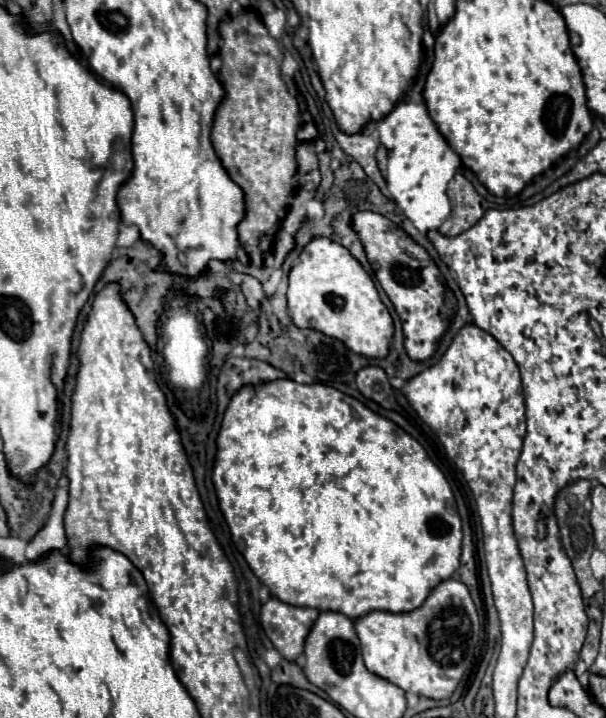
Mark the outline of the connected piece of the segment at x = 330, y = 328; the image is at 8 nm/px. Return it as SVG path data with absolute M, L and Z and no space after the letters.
M315 238L289 272L289 314L297 328L313 328L329 338L341 340L351 352L365 358L385 358L393 338L393 318L381 302L379 292L365 268L351 252L329 240Z

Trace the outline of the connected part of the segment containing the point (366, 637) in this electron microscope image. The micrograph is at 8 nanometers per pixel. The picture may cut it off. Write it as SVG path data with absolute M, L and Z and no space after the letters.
M451 578L441 582L421 608L407 614L371 612L355 620L355 630L369 672L389 680L405 692L431 700L445 700L455 692L463 674L473 664L481 622L467 586Z

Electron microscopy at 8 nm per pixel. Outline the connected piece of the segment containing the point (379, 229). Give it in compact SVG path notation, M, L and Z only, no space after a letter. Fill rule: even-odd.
M357 212L353 216L353 228L359 234L367 258L381 282L385 294L393 302L405 334L405 350L411 360L429 360L439 344L439 338L449 328L449 320L443 316L441 308L445 304L445 286L441 282L441 272L433 258L423 246L419 246L405 230L375 212Z

